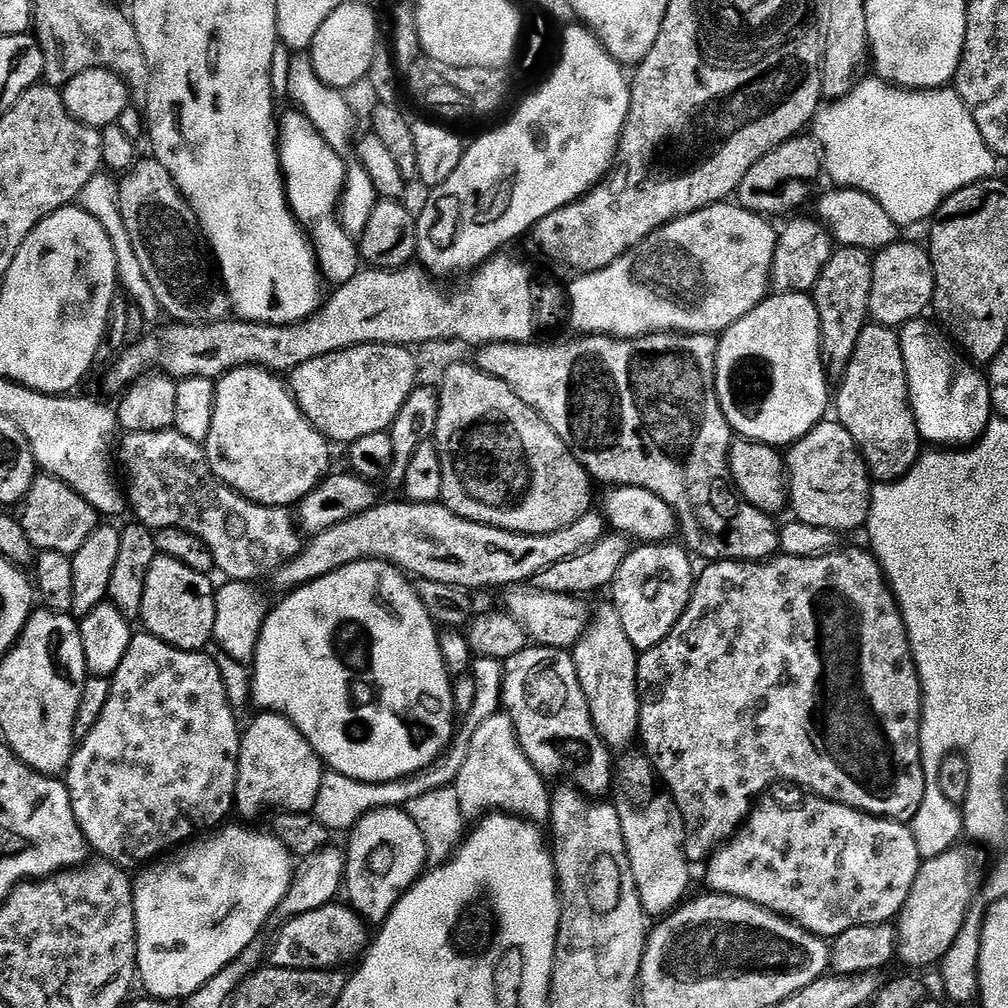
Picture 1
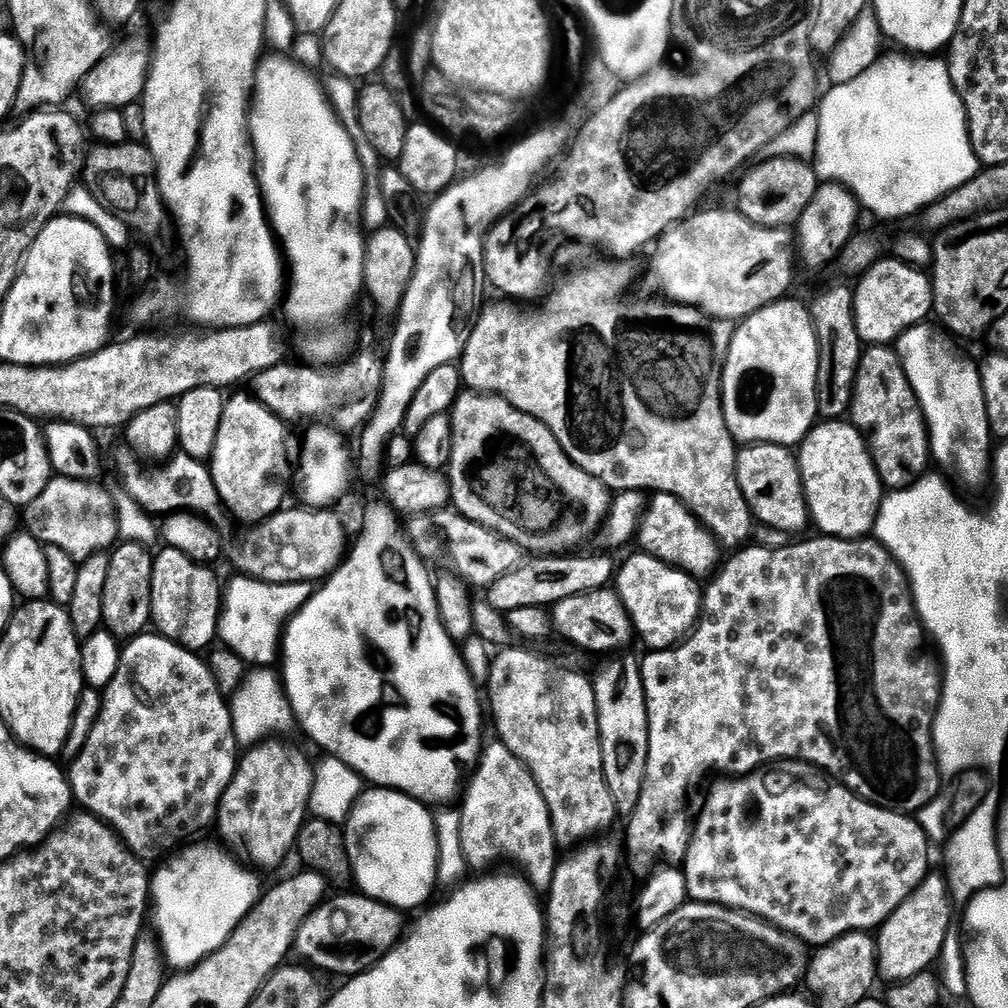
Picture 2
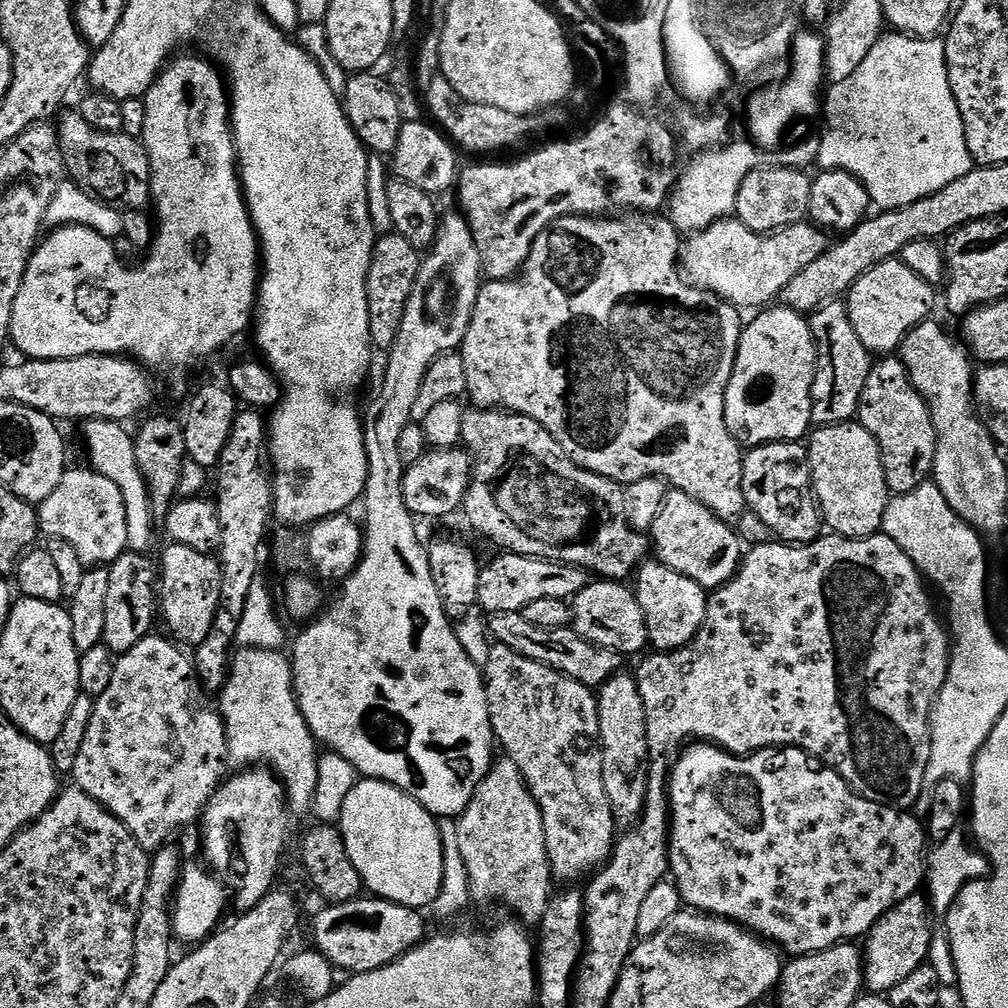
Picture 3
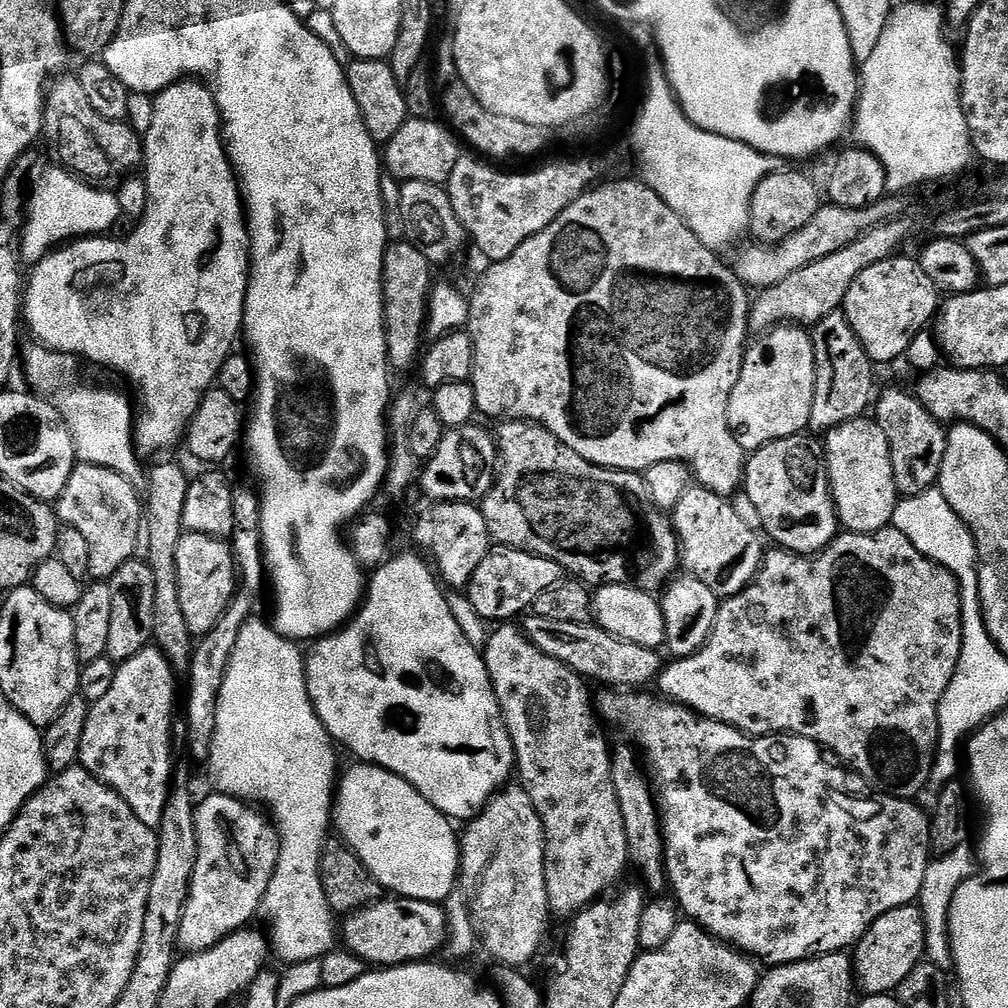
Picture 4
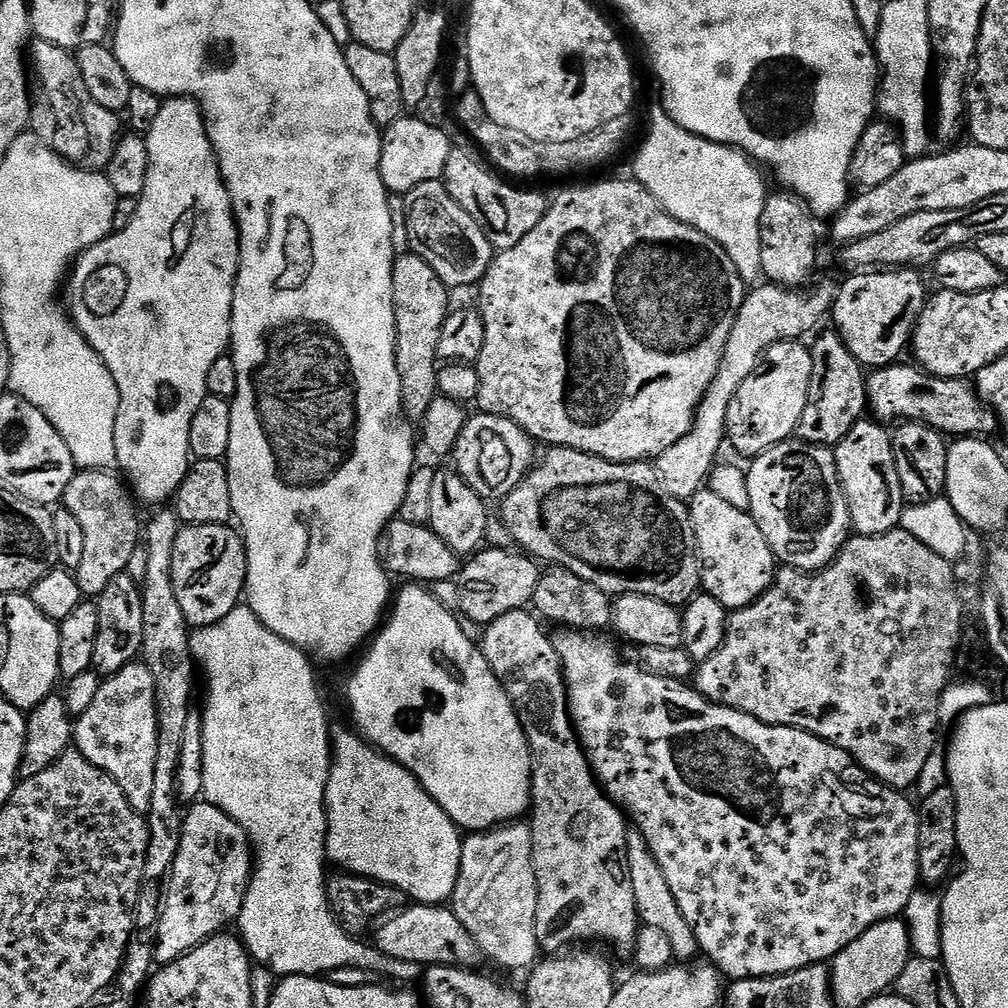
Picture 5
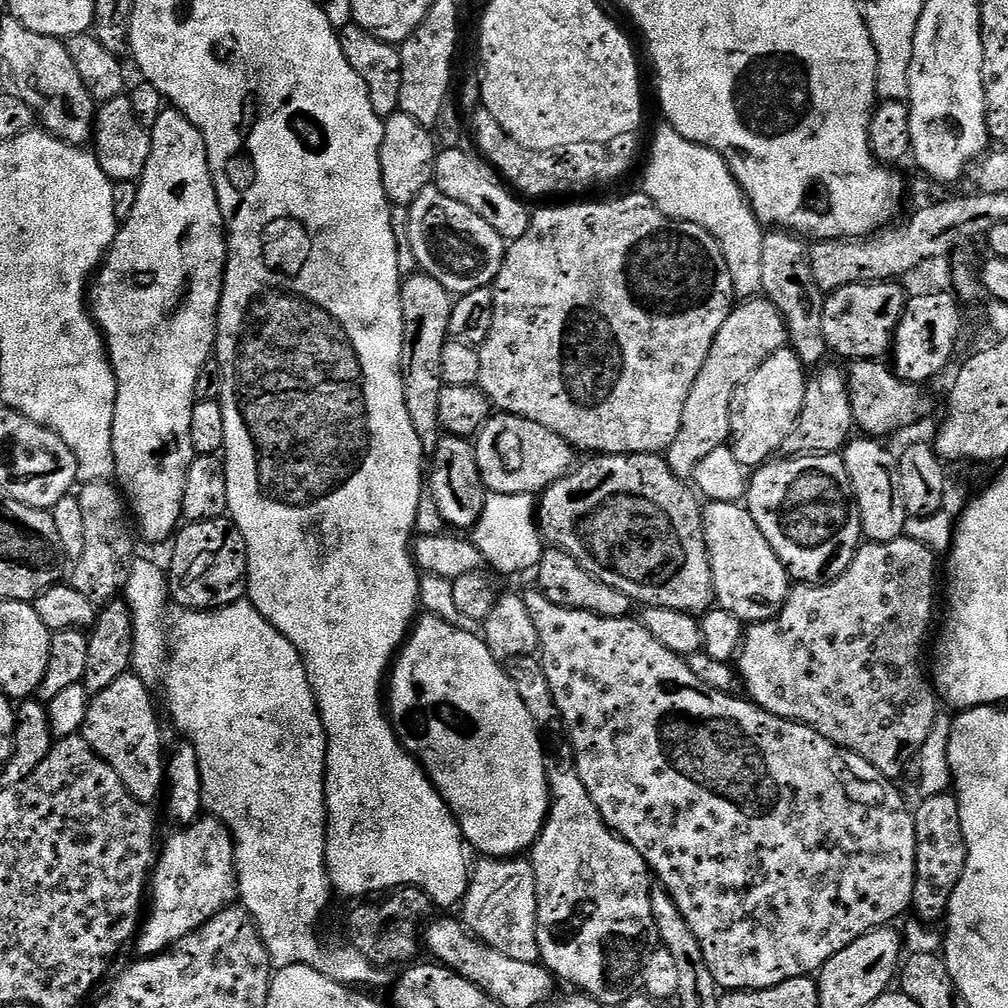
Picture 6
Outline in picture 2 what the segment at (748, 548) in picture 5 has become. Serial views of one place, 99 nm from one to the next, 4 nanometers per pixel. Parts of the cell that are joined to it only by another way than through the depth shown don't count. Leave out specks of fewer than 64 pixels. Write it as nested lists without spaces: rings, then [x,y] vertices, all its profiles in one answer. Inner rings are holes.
[[[657,492],[647,501],[640,518],[638,544],[639,540],[644,547],[641,549],[647,555],[697,578],[707,577],[722,560],[722,548],[716,543],[716,537],[697,520],[696,515],[682,501],[665,492]]]

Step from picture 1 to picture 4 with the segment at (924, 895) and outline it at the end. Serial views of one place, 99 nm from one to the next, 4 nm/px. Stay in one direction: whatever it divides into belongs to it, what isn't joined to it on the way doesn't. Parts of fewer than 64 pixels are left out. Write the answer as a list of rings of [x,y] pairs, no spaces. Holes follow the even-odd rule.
[[[916,904],[898,906],[890,914],[882,914],[866,930],[866,934],[854,946],[854,980],[861,993],[882,996],[895,993],[897,986],[925,959],[924,923]]]

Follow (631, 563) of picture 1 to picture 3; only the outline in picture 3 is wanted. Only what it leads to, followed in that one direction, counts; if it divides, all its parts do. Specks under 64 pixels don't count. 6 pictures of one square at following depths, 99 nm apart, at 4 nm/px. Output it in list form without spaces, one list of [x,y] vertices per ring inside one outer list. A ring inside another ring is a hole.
[[[659,562],[641,563],[635,573],[635,580],[634,591],[646,614],[651,647],[660,652],[674,652],[678,648],[685,648],[704,627],[709,593],[698,582]]]

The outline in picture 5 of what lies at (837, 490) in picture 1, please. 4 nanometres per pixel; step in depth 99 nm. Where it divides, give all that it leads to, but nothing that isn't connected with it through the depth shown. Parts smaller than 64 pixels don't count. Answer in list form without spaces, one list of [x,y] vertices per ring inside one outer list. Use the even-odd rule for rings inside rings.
[[[861,418],[854,426],[854,430],[850,430],[850,434],[846,434],[846,438],[842,438],[840,443],[835,445],[834,451],[838,478],[842,482],[850,506],[853,529],[862,536],[877,536],[893,531],[899,525],[906,501],[902,494],[902,482],[898,482],[898,466],[894,462],[892,449],[892,432],[875,419]]]

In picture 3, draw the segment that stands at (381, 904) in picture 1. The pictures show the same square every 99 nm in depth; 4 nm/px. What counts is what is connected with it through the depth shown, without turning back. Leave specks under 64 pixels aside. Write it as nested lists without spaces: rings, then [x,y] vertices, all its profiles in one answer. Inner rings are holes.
[[[357,779],[338,819],[346,854],[373,897],[417,910],[432,906],[443,886],[443,839],[437,817],[384,780]]]

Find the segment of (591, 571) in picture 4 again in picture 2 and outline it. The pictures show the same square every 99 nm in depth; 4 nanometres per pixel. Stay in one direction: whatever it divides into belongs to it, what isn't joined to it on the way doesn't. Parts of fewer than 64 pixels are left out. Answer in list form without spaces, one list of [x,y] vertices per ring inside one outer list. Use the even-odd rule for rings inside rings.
[[[464,390],[456,397],[456,401],[451,406],[450,419],[452,422],[452,456],[448,459],[446,479],[450,485],[451,503],[454,505],[455,511],[459,512],[461,516],[466,517],[467,520],[478,522],[490,530],[494,530],[499,536],[510,538],[514,543],[519,544],[521,549],[528,550],[530,548],[546,554],[564,554],[569,550],[577,549],[574,547],[587,538],[588,532],[590,536],[590,534],[595,533],[601,527],[602,521],[610,511],[609,488],[598,478],[586,474],[586,470],[579,468],[566,454],[566,450],[562,450],[558,438],[554,438],[552,431],[538,418],[518,410],[500,396]]]

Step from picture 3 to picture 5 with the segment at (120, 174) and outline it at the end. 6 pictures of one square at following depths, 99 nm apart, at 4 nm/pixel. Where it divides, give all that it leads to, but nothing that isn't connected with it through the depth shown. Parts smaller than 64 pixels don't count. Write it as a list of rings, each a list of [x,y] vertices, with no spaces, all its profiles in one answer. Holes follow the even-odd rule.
[[[33,39],[30,44],[30,128],[38,139],[45,144],[50,150],[54,150],[64,160],[70,164],[75,164],[78,168],[84,168],[87,172],[104,172],[108,167],[110,158],[114,154],[116,144],[120,141],[122,135],[122,120],[119,115],[110,110],[106,110],[102,106],[98,106],[98,102],[94,102],[94,98],[90,98],[90,90],[86,90],[86,82],[82,82],[82,70],[78,70],[78,62],[75,55],[69,49],[62,46],[54,46],[45,40]]]

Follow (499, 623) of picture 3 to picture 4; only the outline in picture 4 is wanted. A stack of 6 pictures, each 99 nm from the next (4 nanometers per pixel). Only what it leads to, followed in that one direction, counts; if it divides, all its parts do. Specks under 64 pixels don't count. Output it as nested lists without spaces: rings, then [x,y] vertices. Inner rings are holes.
[[[528,614],[523,617],[522,631],[529,642],[542,650],[542,654],[558,658],[562,666],[574,670],[588,682],[597,680],[598,683],[608,684],[604,686],[611,686],[616,690],[640,690],[648,686],[644,684],[651,680],[653,683],[660,675],[662,659],[660,660],[661,653],[657,649],[614,638],[614,634],[602,630],[595,622],[554,622],[554,618]]]

